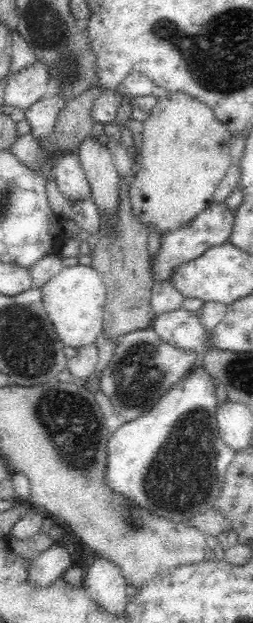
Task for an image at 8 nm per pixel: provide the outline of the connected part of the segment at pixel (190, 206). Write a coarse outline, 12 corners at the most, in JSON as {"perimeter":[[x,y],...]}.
{"perimeter":[[168,92],[128,195],[162,234],[210,206],[235,160],[208,105]]}

